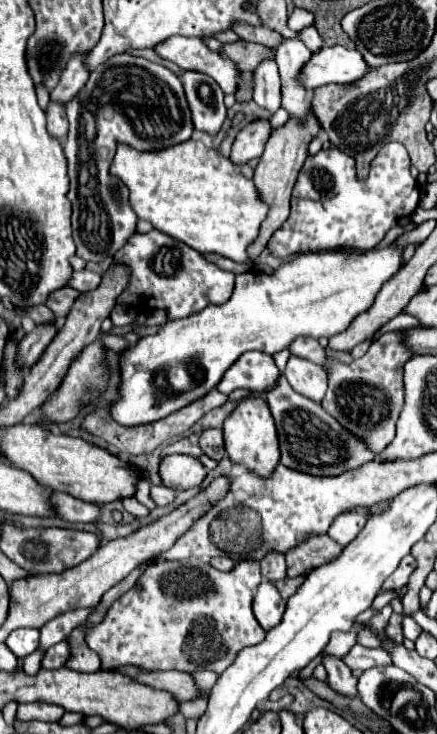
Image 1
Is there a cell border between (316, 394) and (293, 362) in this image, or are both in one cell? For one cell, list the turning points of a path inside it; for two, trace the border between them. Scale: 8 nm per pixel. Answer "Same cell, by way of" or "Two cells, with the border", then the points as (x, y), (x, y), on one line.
Same cell, by way of (305, 378)

